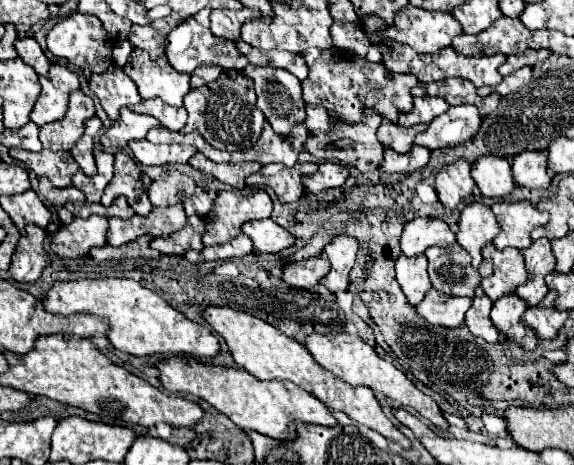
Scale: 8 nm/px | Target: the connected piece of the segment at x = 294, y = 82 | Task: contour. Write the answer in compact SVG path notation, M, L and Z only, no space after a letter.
M248 65L244 69L244 73L248 75L248 79L254 81L256 107L264 113L266 121L272 125L272 129L276 131L276 135L290 135L292 127L296 123L304 123L306 121L306 103L302 99L300 81L292 73L288 73L284 69L256 67L256 65Z

